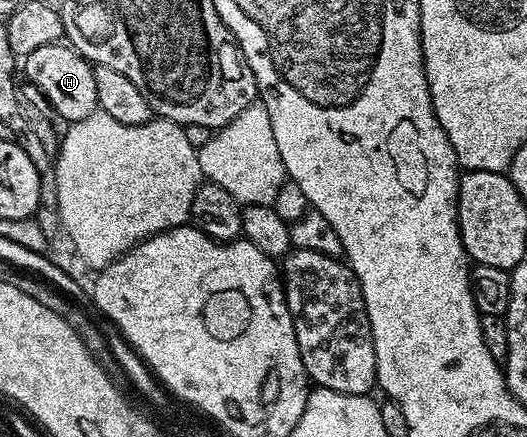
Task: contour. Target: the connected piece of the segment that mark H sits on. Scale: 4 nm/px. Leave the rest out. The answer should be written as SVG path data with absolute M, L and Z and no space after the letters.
M58 41L45 48L37 48L37 52L29 52L29 56L22 59L21 70L27 73L26 81L37 86L47 98L52 111L60 119L64 118L64 123L80 122L96 113L99 101L95 69L92 63L75 51L74 46Z

